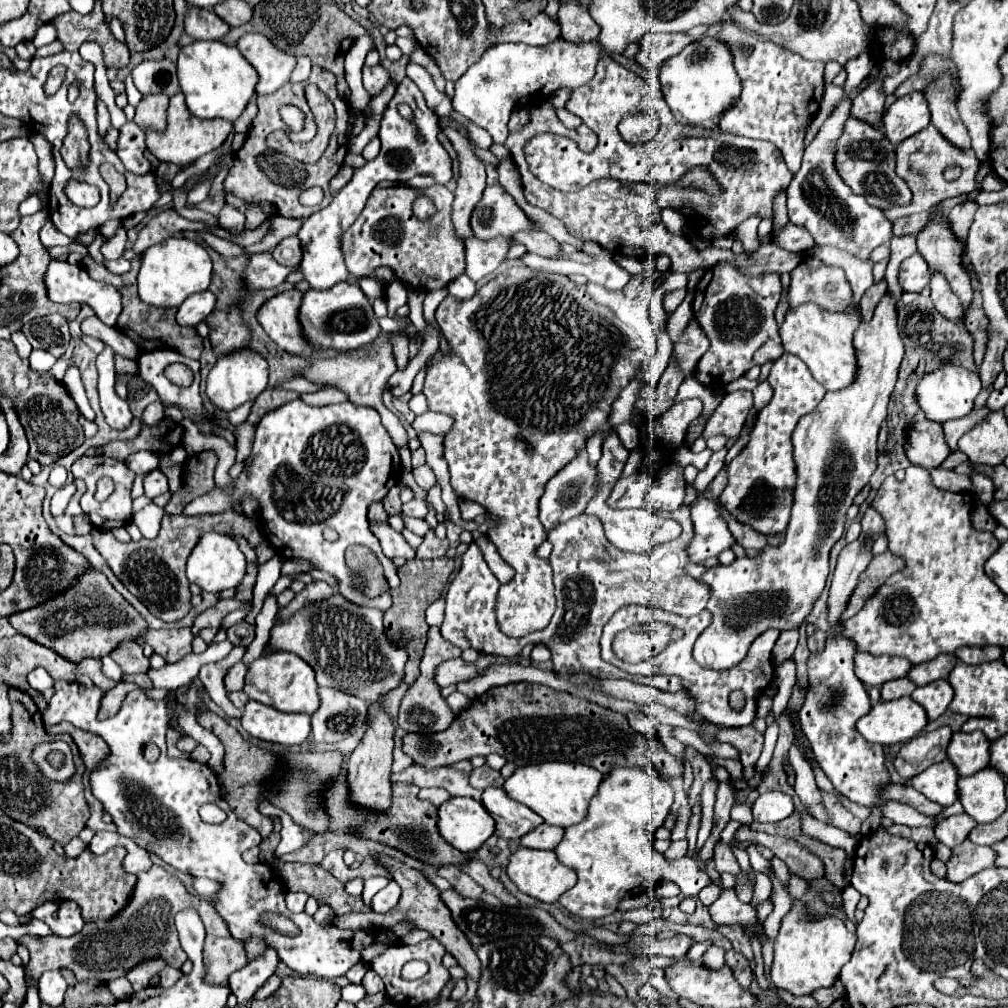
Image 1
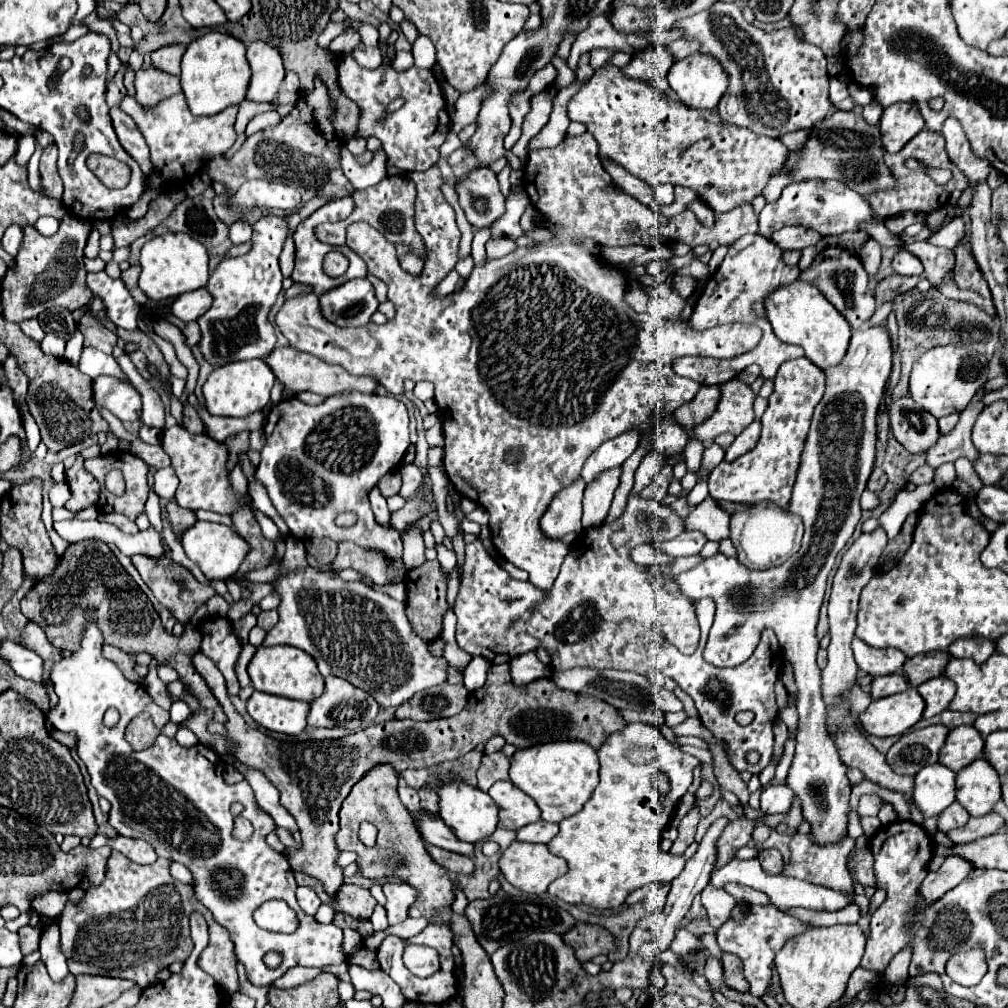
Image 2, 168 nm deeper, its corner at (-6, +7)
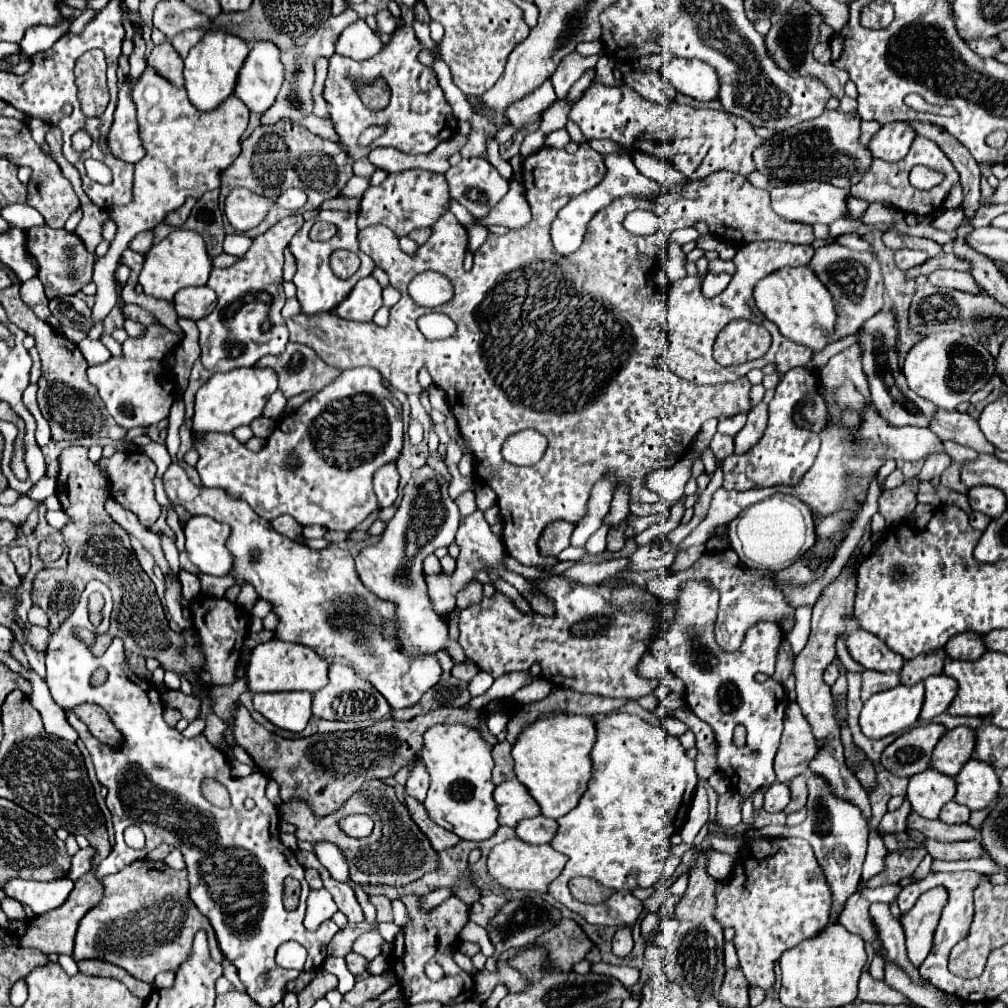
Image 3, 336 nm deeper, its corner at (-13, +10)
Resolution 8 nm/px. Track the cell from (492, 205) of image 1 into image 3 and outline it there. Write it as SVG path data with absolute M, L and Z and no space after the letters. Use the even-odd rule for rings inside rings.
M464 158L446 172L450 196L472 216L482 218L508 192L508 182L484 158Z

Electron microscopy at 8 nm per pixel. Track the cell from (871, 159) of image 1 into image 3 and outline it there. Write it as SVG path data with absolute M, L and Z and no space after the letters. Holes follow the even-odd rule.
M826 110L814 120L796 124L790 130L776 132L762 148L754 152L756 170L762 172L772 186L784 186L802 180L826 180L838 188L848 190L870 168L872 156L868 148L858 144L860 118L856 112L844 114L842 110Z

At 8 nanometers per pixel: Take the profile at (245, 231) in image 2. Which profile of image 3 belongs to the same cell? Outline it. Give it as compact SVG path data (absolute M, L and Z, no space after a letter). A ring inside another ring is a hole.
M232 234L232 236L226 236L226 238L224 238L224 254L242 258L242 256L246 254L246 250L250 248L250 244L252 244L252 240L246 238L244 234Z

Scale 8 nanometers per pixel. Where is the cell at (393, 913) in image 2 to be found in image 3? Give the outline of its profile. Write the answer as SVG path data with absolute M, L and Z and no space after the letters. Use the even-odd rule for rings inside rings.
M404 896L402 902L408 906L414 926L404 928L396 940L394 940L394 950L388 958L390 968L398 974L404 998L408 1004L420 1004L420 1002L430 1002L438 1000L446 1006L460 1004L466 1000L472 1000L474 996L474 978L466 974L454 960L452 954L458 946L458 934L468 922L468 912L470 906L458 900L458 896L448 898L444 904L440 904L436 910L430 914L420 914L418 910L418 900L420 896Z

